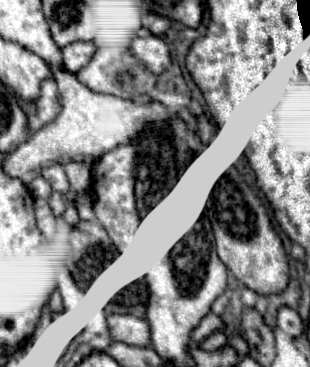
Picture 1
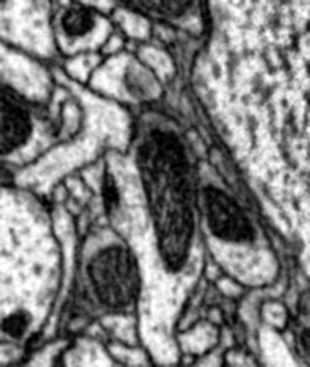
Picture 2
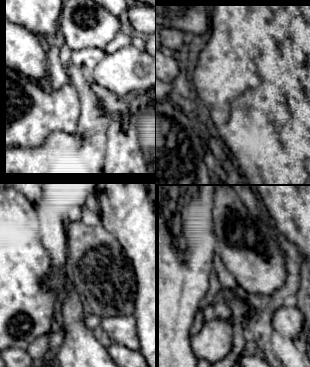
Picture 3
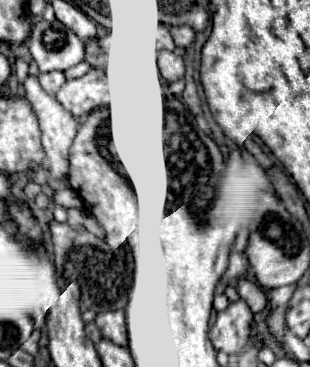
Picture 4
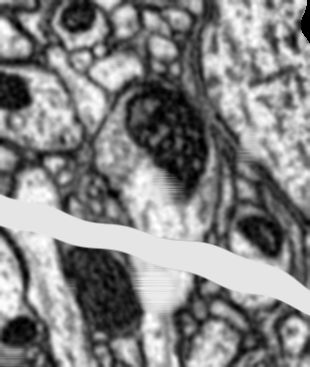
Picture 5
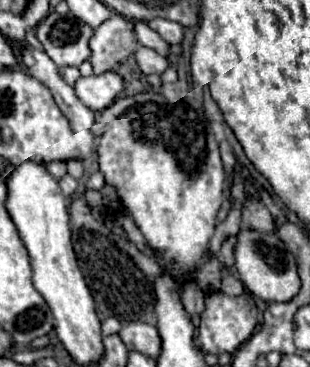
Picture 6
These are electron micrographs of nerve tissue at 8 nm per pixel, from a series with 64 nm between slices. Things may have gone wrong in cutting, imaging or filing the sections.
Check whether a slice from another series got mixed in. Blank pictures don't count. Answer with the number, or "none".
none

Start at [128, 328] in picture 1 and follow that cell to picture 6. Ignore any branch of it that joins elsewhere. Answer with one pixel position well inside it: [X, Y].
[141, 337]

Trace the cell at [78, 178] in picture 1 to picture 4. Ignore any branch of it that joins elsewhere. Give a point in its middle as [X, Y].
[59, 129]

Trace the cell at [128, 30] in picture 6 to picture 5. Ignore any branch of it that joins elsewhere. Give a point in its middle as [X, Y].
[126, 21]

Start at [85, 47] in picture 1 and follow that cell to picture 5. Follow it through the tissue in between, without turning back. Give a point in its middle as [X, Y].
[83, 59]

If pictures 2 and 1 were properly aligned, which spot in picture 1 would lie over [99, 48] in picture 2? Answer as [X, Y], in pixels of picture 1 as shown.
[86, 42]

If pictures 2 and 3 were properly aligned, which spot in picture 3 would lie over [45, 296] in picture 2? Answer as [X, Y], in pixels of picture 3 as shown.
[44, 299]

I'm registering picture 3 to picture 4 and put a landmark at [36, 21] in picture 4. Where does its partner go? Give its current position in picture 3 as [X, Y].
[62, 0]

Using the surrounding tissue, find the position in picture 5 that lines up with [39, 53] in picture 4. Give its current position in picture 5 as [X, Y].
[65, 32]

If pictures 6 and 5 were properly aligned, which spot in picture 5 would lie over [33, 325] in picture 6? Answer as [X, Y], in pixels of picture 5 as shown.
[23, 337]

